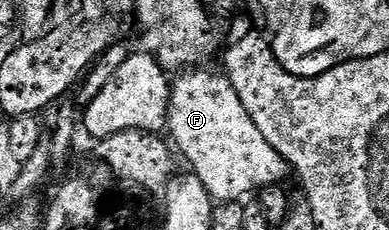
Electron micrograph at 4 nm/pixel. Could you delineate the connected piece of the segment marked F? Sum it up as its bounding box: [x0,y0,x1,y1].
[167,68,292,203]

